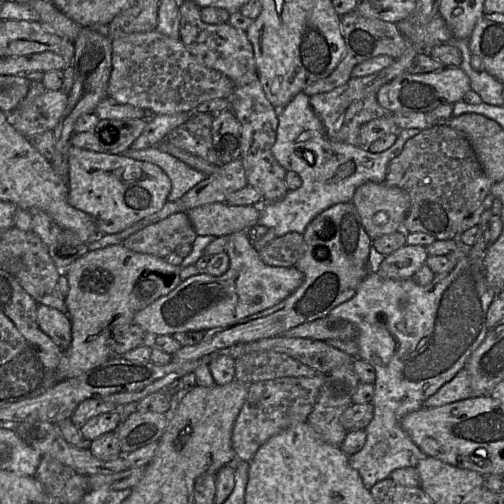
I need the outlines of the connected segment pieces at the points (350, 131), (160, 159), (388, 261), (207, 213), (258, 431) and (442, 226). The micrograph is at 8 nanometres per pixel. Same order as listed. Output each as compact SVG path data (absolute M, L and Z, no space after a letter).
M409 43L408 48L399 58L394 59L390 66L379 72L364 77L351 77L345 84L330 92L310 96L310 105L321 119L328 138L334 142L361 146L359 137L361 126L387 114L387 111L377 101L378 90L385 83L404 73L419 52L421 52L419 48Z
M152 146L140 150L132 149L130 147L122 154L136 160L156 164L168 175L172 185L167 198L168 202L179 200L191 188L207 177L204 173L190 167L169 154L160 146Z
M405 244L384 258L377 274L383 279L411 279L426 262L427 257L425 246Z
M210 203L187 210L189 220L199 236L229 236L257 224L259 206Z
M316 373L313 377L282 377L249 384L246 400L232 431L232 447L236 457L250 462L269 438L297 423L307 422L325 377L326 374Z
M448 124L421 130L408 139L401 153L387 167L383 182L405 190L410 197L409 211L402 230L422 232L436 240L458 237L460 224L490 193L494 181L483 171L468 138Z

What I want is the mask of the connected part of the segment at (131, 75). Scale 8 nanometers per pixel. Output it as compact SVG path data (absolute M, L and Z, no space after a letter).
M154 30L112 40L112 71L107 96L121 104L142 108L148 115L192 113L205 101L228 99L233 88L230 78L205 66L181 39L173 39Z

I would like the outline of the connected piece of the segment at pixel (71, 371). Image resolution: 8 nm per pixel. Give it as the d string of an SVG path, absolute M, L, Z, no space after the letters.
M122 243L88 251L75 259L66 273L69 290L64 297L71 321L71 343L63 351L57 380L76 377L110 358L113 330L133 323L136 312L176 288L181 283L181 269L164 258L129 250Z

